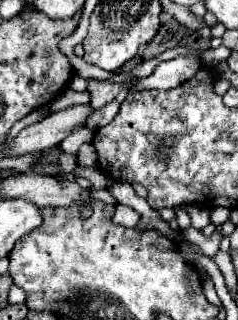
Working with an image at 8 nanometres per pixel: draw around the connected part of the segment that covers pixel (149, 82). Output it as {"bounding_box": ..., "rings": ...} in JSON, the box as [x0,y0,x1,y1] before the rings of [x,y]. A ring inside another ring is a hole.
{"bounding_box":[129,55,201,93],"rings":[[[181,55],[181,57],[169,59],[169,61],[161,61],[155,67],[155,71],[149,77],[139,79],[137,85],[129,93],[143,91],[143,89],[173,89],[173,87],[179,87],[181,83],[195,77],[199,67],[201,67],[201,59],[195,57],[195,55]]]}

